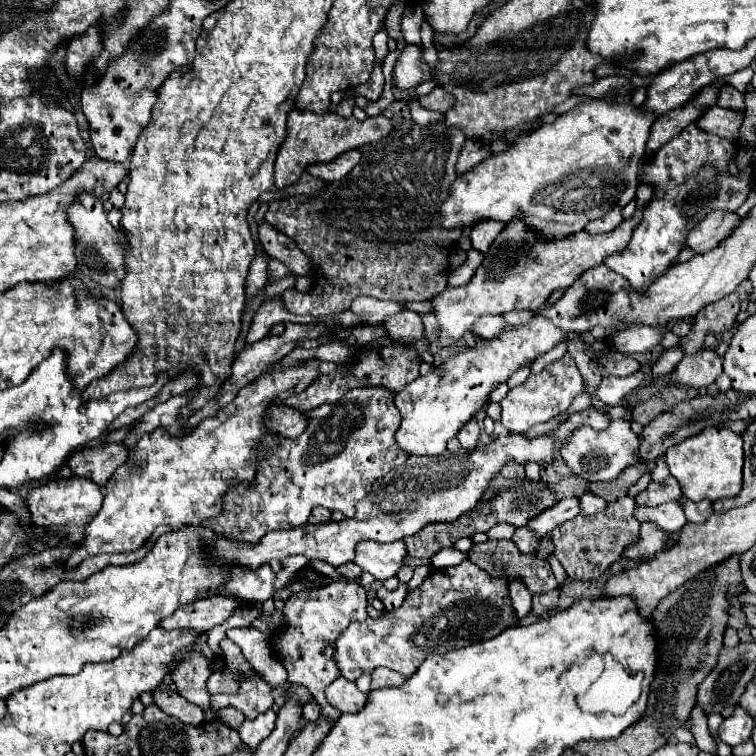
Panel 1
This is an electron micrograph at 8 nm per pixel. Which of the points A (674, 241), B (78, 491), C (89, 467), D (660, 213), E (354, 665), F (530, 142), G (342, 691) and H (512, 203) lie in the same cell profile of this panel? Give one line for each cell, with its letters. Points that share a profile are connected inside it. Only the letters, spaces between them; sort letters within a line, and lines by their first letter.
A D
B
C
E
F H
G

